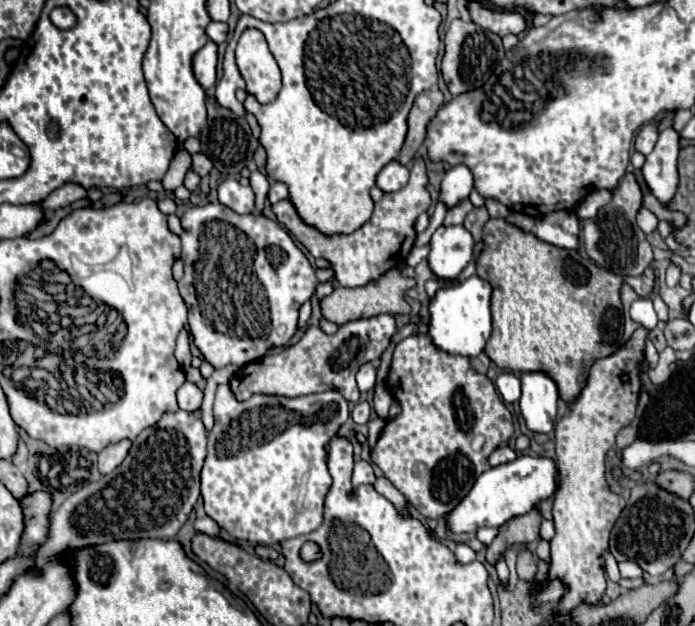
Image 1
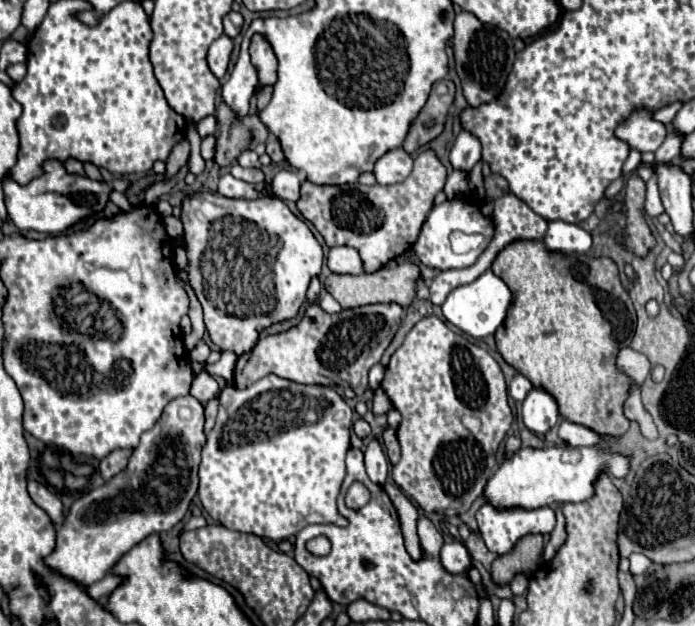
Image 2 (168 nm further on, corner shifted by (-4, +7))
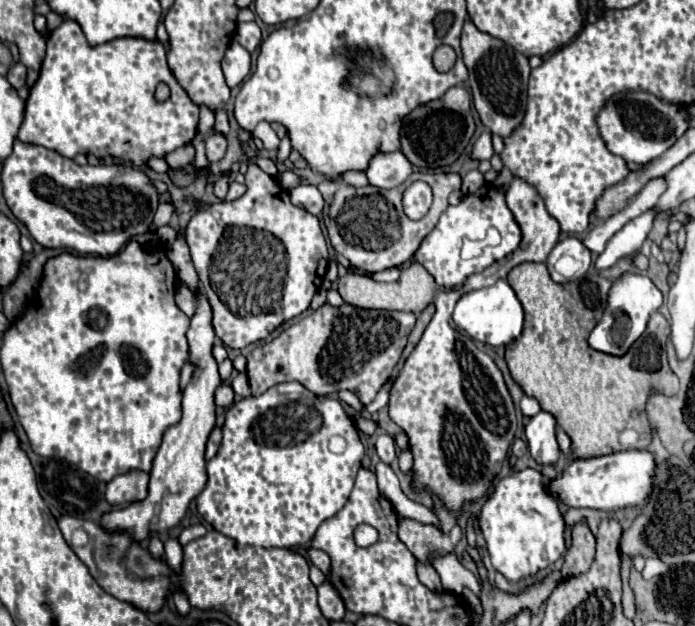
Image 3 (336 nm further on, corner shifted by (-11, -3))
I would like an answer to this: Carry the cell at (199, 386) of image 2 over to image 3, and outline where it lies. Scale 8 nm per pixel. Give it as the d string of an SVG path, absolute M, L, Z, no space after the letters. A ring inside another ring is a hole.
M226 384L218 386L218 390L216 390L216 404L218 406L230 406L232 402L234 402L232 386L226 386Z

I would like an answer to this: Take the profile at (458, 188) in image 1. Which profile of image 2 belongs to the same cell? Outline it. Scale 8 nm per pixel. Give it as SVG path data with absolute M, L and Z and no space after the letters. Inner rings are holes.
M461 132L451 148L449 160L455 170L471 172L471 168L481 160L481 142L473 134Z

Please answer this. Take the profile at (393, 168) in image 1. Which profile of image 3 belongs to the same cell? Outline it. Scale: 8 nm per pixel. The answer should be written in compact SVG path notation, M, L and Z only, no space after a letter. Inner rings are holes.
M400 150L376 152L364 174L372 186L396 188L412 174L412 164Z

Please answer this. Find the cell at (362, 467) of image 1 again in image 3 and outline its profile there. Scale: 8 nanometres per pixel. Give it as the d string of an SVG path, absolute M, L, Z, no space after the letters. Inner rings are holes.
M388 434L378 436L378 440L376 440L376 452L378 452L378 456L386 464L390 464L396 458L396 442L394 442L394 438L388 436Z

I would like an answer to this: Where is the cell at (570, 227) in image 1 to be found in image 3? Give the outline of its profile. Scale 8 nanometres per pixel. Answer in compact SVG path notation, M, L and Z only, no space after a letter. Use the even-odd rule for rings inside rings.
M574 236L562 238L546 258L548 274L558 284L582 278L590 264L592 256L588 248L584 248L584 244Z

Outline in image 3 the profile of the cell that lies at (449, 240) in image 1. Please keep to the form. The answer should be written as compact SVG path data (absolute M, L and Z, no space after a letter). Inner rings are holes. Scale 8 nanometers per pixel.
M484 184L474 194L466 194L460 204L448 206L434 230L422 240L414 258L434 276L438 286L452 290L462 286L468 276L512 254L520 246L520 240L522 232L506 206L504 192L492 184Z

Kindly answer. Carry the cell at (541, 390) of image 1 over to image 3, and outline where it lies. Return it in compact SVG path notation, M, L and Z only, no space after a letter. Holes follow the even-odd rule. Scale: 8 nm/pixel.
M538 412L526 424L526 440L532 458L538 464L556 464L560 448L556 442L556 420L548 412Z

